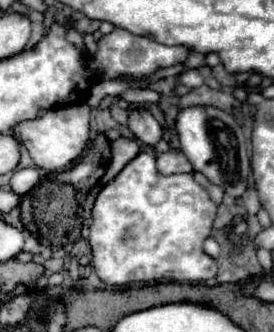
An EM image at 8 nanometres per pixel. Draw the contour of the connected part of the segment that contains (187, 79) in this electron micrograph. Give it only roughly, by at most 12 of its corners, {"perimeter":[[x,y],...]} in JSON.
{"perimeter":[[185,70],[177,82],[187,88],[203,84],[199,70]]}

